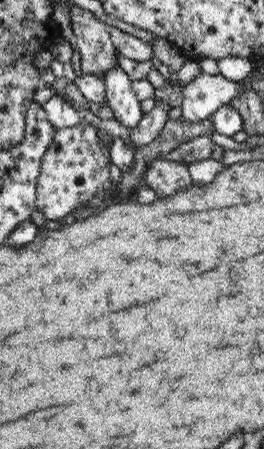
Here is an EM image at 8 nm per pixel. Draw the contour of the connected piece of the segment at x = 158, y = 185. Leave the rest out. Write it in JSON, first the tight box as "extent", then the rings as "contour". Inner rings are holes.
{"extent":[143,163,193,198],"contour":[[[154,163],[151,165],[150,174],[143,181],[155,191],[158,198],[168,197],[193,183],[185,165],[177,166],[175,163]]]}

